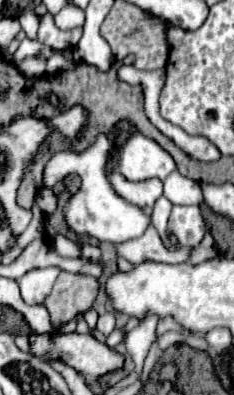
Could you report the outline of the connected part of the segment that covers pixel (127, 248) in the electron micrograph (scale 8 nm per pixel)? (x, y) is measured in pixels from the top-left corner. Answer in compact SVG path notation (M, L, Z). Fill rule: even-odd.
M149 226L145 230L143 236L121 242L121 244L113 244L117 254L127 258L133 264L141 264L141 262L165 262L165 264L183 264L189 262L191 252L187 248L179 248L179 250L165 250L159 234L153 226Z

